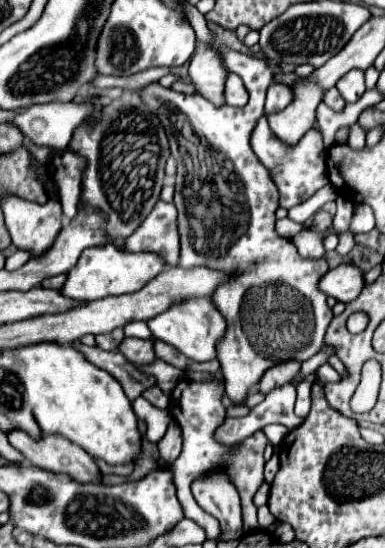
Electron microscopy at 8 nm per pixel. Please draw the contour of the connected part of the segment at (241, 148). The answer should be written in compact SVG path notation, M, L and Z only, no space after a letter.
M218 44L218 52L224 58L224 64L230 72L238 74L248 91L251 91L250 102L244 108L234 106L214 106L206 98L198 94L176 92L174 88L164 88L160 82L152 82L144 86L138 96L148 106L148 110L162 122L168 140L170 154L176 160L176 192L174 204L178 208L178 232L180 232L180 266L208 266L224 272L238 270L238 276L228 284L220 286L212 302L224 314L228 322L226 338L218 342L218 360L222 364L224 374L224 390L232 404L240 406L252 392L252 388L260 382L266 370L272 366L298 360L304 362L312 358L324 346L324 336L328 324L332 320L332 310L326 304L326 294L318 290L316 282L324 272L328 272L328 262L324 258L302 258L296 252L292 240L282 238L274 232L276 222L276 206L278 206L278 188L266 170L266 166L252 154L248 146L248 138L256 118L264 114L264 96L266 88L272 84L272 72L266 60L258 56L234 52L222 44Z

